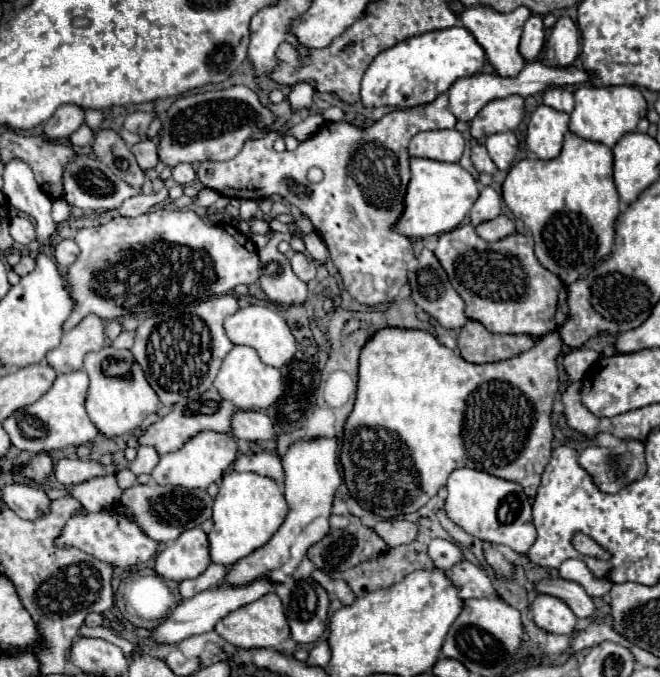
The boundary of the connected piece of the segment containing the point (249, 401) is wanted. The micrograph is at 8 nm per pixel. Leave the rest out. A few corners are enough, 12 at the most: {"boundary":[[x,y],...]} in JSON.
{"boundary":[[234,346],[214,388],[242,410],[266,410],[282,376],[254,348]]}

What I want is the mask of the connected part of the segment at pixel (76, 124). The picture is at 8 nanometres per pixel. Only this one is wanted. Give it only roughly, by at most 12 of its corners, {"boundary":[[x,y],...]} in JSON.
{"boundary":[[78,104],[60,106],[44,126],[50,140],[68,138],[86,120]]}

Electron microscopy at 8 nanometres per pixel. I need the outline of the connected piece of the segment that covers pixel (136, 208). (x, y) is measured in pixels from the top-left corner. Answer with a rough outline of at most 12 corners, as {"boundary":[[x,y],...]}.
{"boundary":[[168,190],[138,194],[118,208],[120,216],[140,216],[168,198]]}

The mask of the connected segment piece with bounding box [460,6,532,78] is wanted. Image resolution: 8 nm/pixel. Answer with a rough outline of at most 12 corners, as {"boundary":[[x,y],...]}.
{"boundary":[[472,6],[462,24],[494,72],[514,78],[526,66],[520,38],[530,8],[508,14]]}

